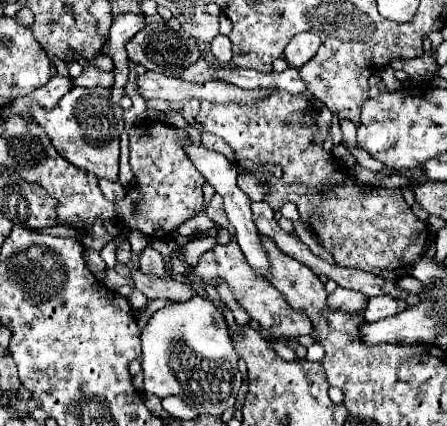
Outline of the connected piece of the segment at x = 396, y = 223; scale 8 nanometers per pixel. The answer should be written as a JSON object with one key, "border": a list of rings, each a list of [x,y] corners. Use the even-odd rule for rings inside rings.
{"border":[[[275,92],[273,96],[251,102],[245,106],[239,104],[213,104],[213,102],[201,102],[201,110],[197,114],[197,122],[211,134],[221,136],[237,156],[237,166],[251,170],[257,178],[265,178],[269,184],[269,194],[265,202],[271,208],[281,208],[285,202],[293,202],[301,214],[301,220],[307,224],[307,228],[315,234],[317,242],[331,252],[335,262],[339,266],[347,268],[357,268],[357,270],[367,270],[371,272],[375,266],[383,270],[395,270],[395,268],[405,268],[417,262],[421,254],[425,254],[425,244],[427,244],[427,228],[425,222],[417,220],[413,210],[407,206],[401,190],[397,188],[381,188],[381,190],[359,190],[357,180],[343,172],[331,152],[323,152],[321,146],[313,144],[311,138],[317,132],[317,124],[313,120],[311,104],[303,96],[295,94],[279,94]],[[263,162],[275,162],[281,164],[283,168],[283,178],[275,178],[269,172],[257,172],[257,164]]]}

